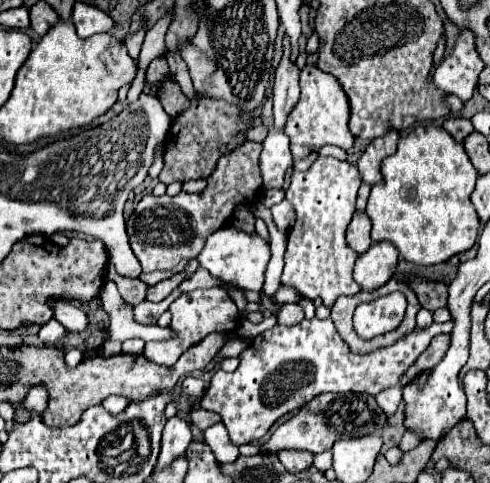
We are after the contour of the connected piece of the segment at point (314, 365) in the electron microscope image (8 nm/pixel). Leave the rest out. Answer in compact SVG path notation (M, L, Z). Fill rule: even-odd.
M304 318L294 326L276 324L272 330L256 336L254 344L240 354L240 366L236 372L214 372L200 406L204 410L218 412L224 420L228 436L236 440L236 446L242 446L260 440L280 416L300 410L322 392L366 392L376 396L384 388L396 386L408 366L414 364L416 358L428 348L430 340L438 334L448 334L450 328L452 322L430 324L422 330L414 328L410 334L386 348L378 348L368 354L352 354L330 318Z

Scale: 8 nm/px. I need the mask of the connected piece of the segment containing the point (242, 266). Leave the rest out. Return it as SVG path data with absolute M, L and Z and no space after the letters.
M224 226L208 236L208 240L206 240L206 244L196 260L200 262L202 268L206 268L212 276L224 280L226 284L238 286L242 290L260 292L262 284L264 284L264 270L266 270L266 264L270 260L270 246L258 234L250 236L242 230Z

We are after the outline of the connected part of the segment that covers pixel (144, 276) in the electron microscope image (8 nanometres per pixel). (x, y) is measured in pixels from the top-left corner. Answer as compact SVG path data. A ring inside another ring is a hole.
M182 260L175 268L169 271L155 271L152 273L141 273L139 278L147 283L150 287L156 285L158 282L170 278L183 270L189 260Z

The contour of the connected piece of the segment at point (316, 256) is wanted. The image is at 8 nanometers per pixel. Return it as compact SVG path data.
M318 158L310 170L306 172L294 172L292 184L286 192L286 198L292 202L296 210L296 222L288 232L288 248L284 254L284 272L282 272L282 284L296 288L302 298L322 298L322 304L332 308L338 296L354 296L360 292L360 286L352 278L352 268L358 258L358 252L352 252L352 248L346 242L346 226L352 220L352 214L356 210L356 192L360 188L362 180L356 170L356 166L348 162L340 162L336 158Z

